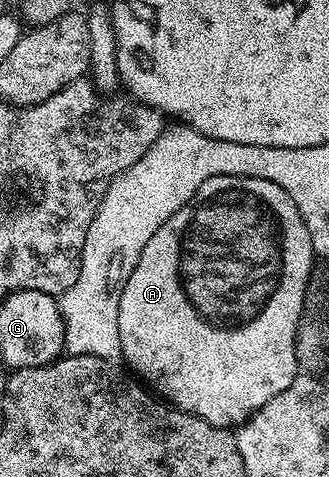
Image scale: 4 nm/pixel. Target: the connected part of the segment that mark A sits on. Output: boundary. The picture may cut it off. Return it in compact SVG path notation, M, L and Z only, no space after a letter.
M214 175L214 179L206 179L206 183L202 183L202 187L194 191L191 199L178 211L174 211L174 215L170 215L170 219L166 219L166 223L162 223L158 231L154 231L154 239L150 239L150 243L142 247L142 255L130 279L126 279L118 303L118 339L123 360L128 360L127 368L149 390L155 391L165 402L184 413L193 413L196 417L206 419L206 423L223 429L243 425L254 411L270 403L274 395L286 391L286 387L290 387L290 383L294 383L298 375L296 332L304 306L304 292L308 290L308 278L311 277L313 268L310 231L306 231L306 223L302 223L302 215L298 215L294 199L290 199L290 195L286 195L286 191L278 187L278 183L242 175Z

